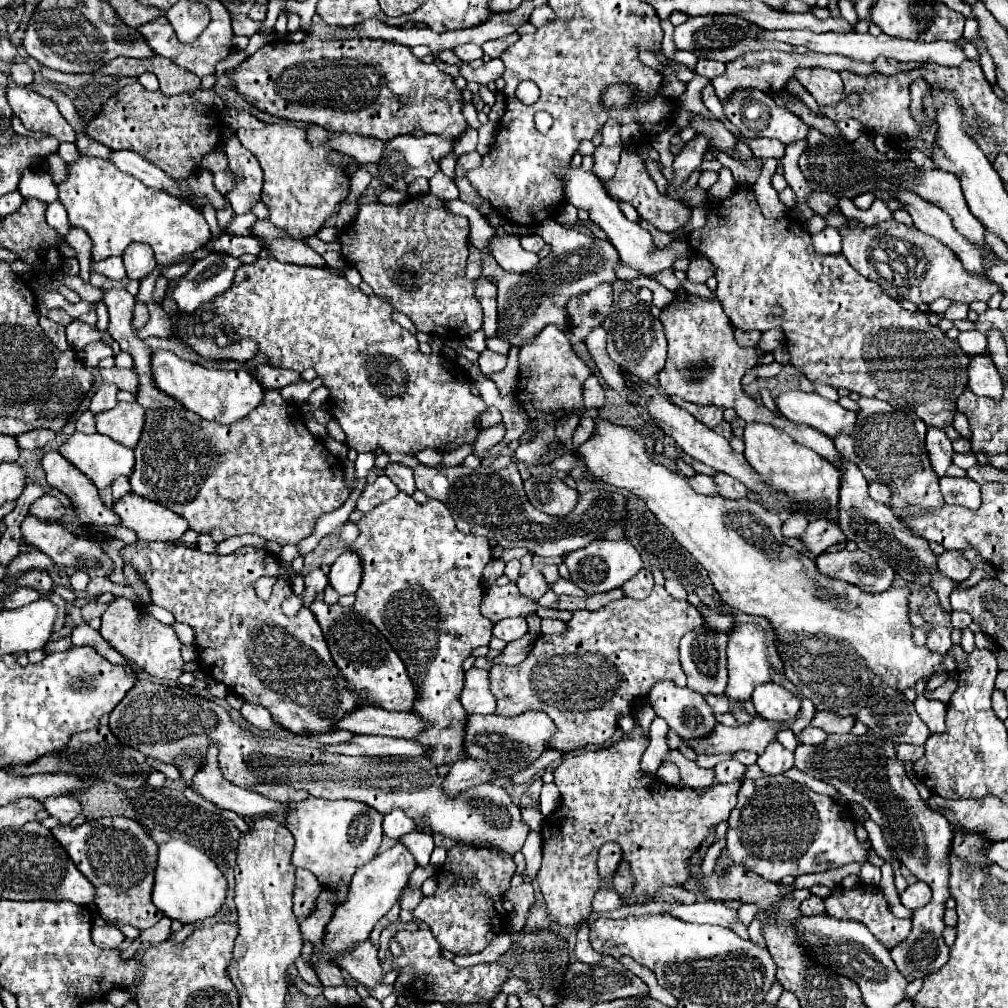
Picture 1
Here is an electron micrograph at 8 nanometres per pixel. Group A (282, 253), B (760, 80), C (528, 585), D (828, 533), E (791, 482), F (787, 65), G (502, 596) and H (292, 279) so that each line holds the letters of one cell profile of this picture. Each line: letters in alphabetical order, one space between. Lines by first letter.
A
B F
C
D
E
G
H

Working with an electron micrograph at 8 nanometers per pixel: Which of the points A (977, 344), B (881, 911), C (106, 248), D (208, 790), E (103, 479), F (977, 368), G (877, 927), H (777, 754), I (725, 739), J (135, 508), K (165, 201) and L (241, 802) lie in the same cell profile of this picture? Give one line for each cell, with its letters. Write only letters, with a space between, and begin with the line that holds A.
A
B G
C K
D L
E
F
H
I
J

